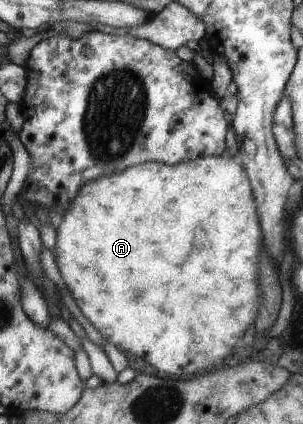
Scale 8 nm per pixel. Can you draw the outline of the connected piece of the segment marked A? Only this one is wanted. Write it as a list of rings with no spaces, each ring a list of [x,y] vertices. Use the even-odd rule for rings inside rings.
[[[221,153],[174,165],[147,161],[130,166],[123,172],[90,181],[80,189],[79,196],[62,214],[63,221],[56,230],[55,261],[73,298],[77,302],[83,302],[83,314],[102,334],[105,342],[123,346],[121,349],[124,352],[127,350],[129,356],[143,358],[147,364],[172,378],[191,376],[195,372],[213,368],[233,352],[237,340],[243,336],[243,332],[253,324],[257,316],[257,264],[261,248],[261,226],[257,216],[259,204],[256,203],[256,198],[253,198],[255,192],[251,190],[251,185],[248,172],[241,164],[239,156]]]

